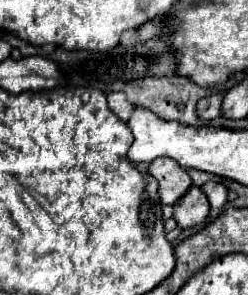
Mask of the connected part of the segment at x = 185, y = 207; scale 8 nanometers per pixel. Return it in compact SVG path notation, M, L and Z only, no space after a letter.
M191 187L175 205L173 205L173 219L181 229L193 227L201 223L209 215L211 205L207 203L207 195L203 195L201 187Z

